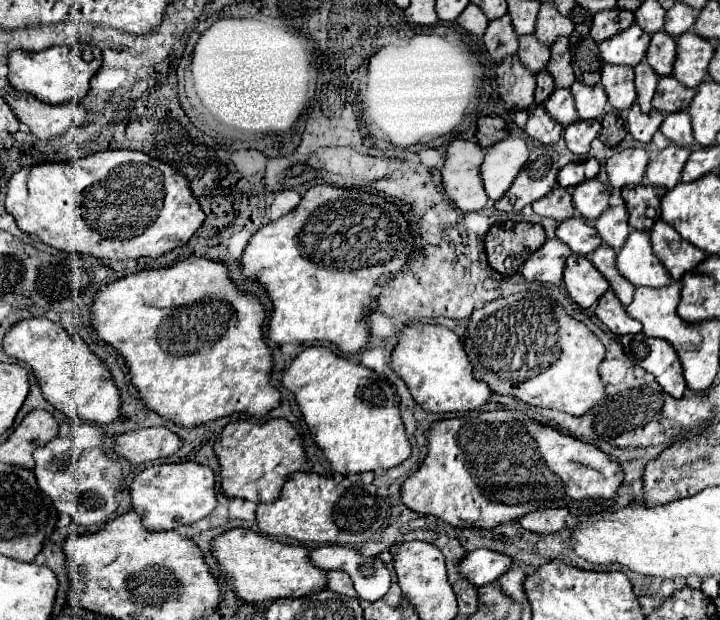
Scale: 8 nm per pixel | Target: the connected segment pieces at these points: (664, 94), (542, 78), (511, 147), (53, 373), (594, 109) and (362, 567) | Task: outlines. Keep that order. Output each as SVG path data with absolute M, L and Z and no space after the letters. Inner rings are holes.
M660 77L652 105L662 113L684 111L694 97L694 89L684 87L676 77Z
M546 69L538 71L536 73L536 103L544 103L552 91L554 91L552 75Z
M506 137L504 141L486 147L486 157L482 163L482 181L488 197L500 201L524 163L528 161L528 145L522 137Z
M44 317L18 321L4 337L4 351L32 367L46 401L50 401L70 419L106 425L122 415L120 391L114 385L106 363L96 357L84 341L74 339L62 325Z
M574 81L570 89L576 99L576 111L578 111L580 119L588 121L588 119L600 119L604 115L608 95L604 93L602 85L588 87L582 81Z
M322 545L312 551L312 561L326 571L338 569L348 573L364 601L378 601L390 589L390 571L380 557L364 557L350 547Z

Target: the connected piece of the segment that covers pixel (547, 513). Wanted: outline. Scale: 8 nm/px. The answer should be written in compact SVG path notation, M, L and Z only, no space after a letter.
M568 509L532 511L520 519L520 525L526 531L538 533L538 535L550 535L550 533L558 533L566 527L566 515L568 515Z

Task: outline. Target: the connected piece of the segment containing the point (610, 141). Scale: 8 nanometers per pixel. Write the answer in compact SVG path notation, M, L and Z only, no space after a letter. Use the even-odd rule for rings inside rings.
M616 109L608 111L602 117L602 131L600 131L600 141L608 147L616 147L622 139L626 137L626 127L624 127L624 117L616 113Z

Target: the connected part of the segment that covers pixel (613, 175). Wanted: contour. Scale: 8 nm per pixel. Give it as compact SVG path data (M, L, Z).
M628 147L628 149L614 153L606 161L610 185L616 189L640 185L644 179L648 161L650 161L650 151L642 147Z

